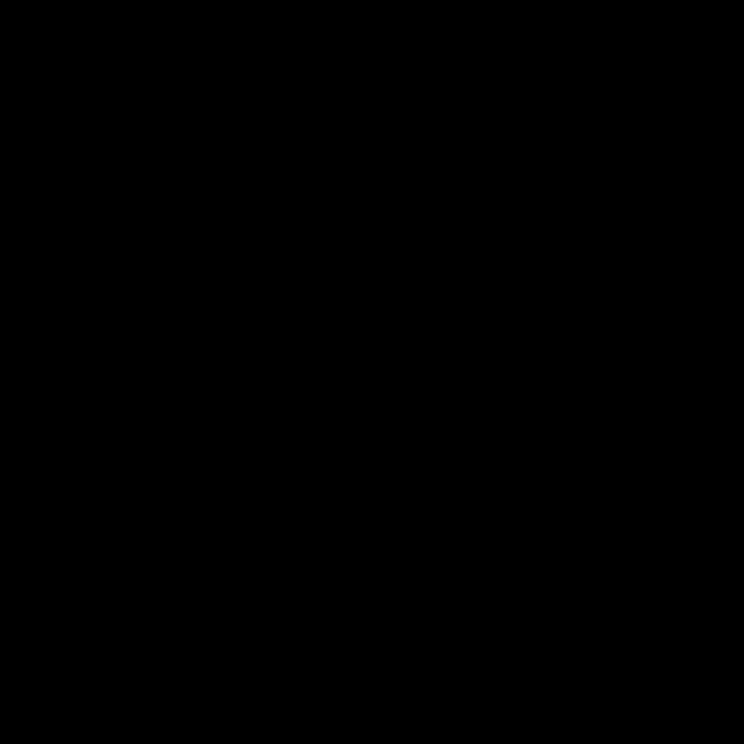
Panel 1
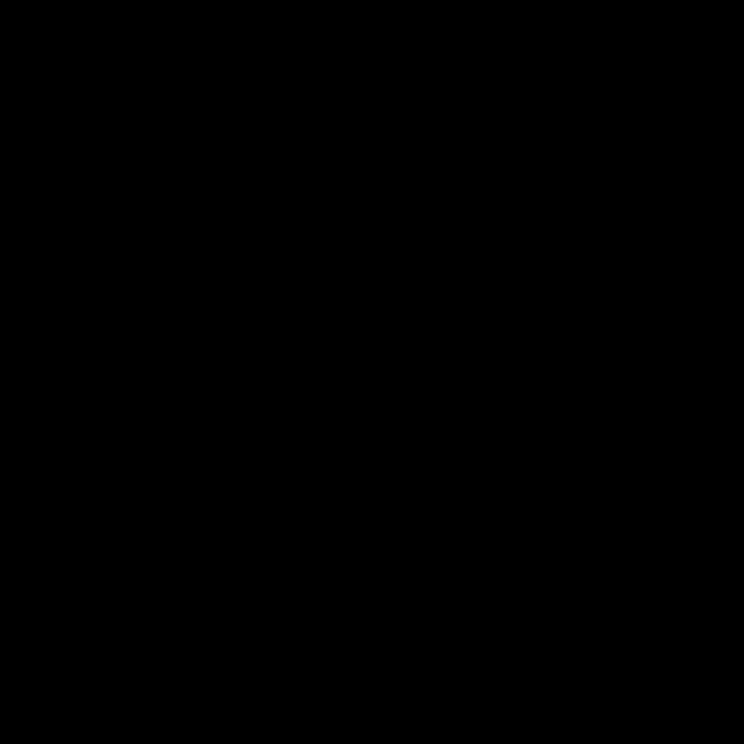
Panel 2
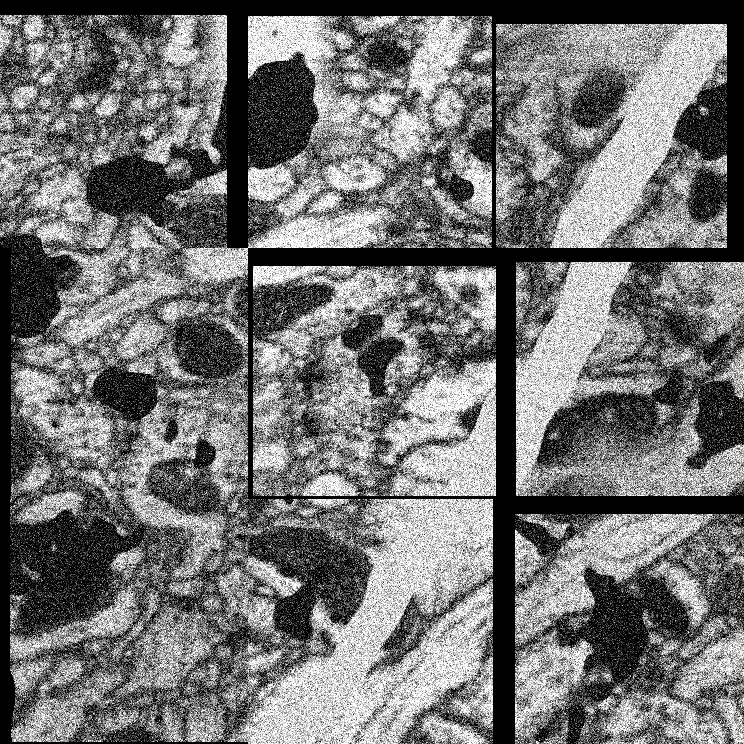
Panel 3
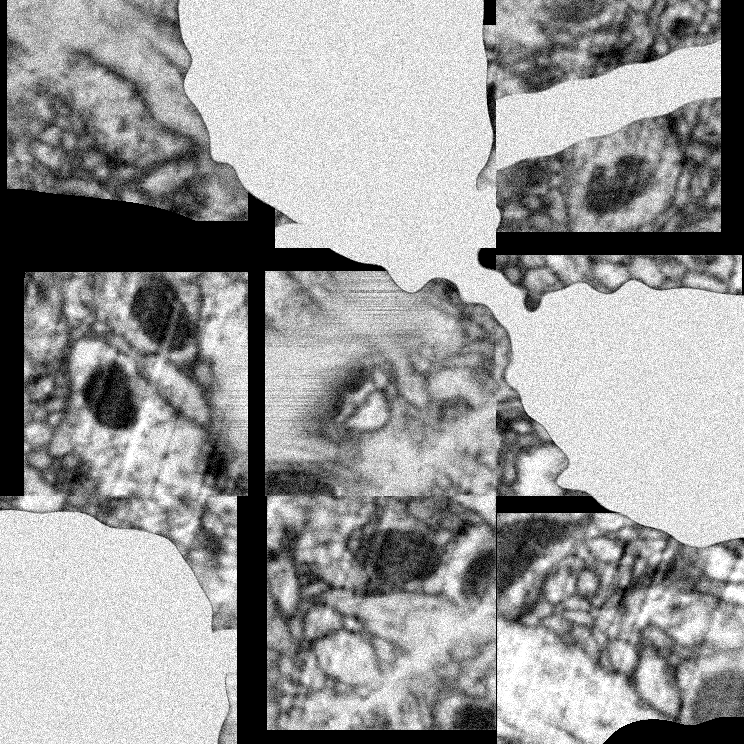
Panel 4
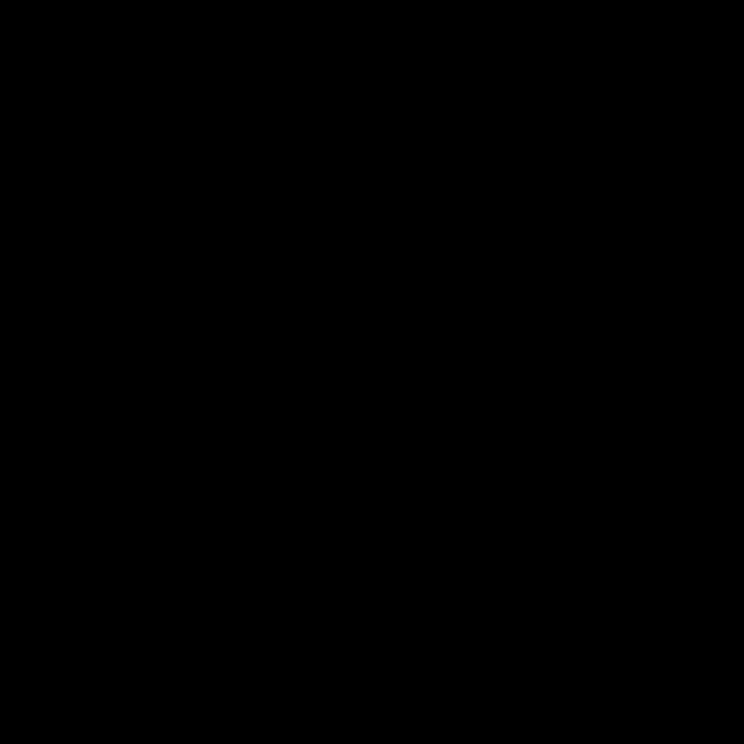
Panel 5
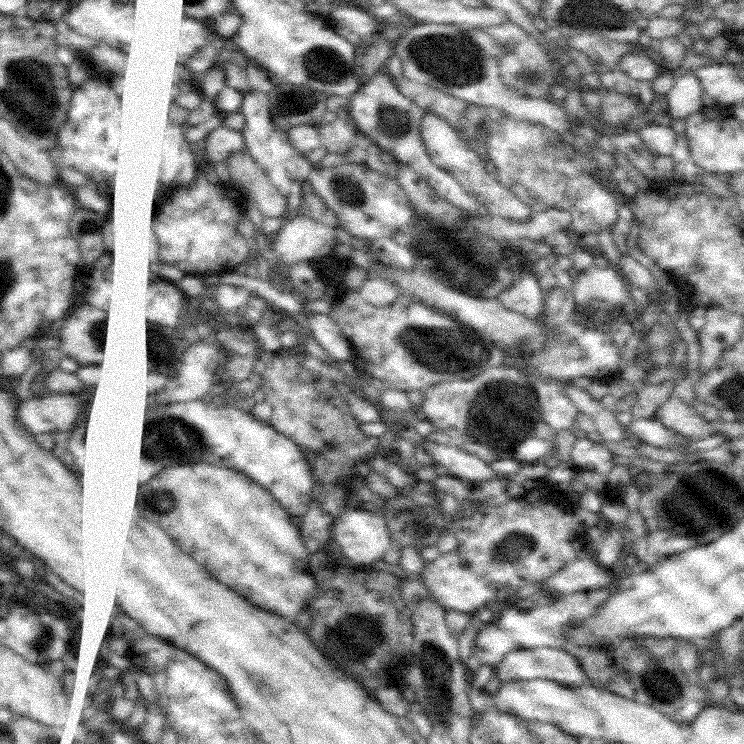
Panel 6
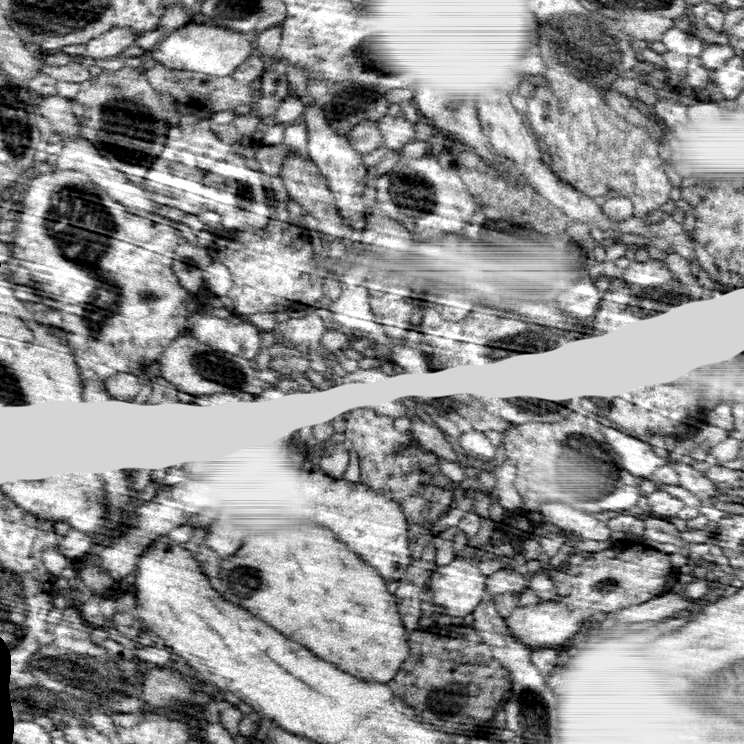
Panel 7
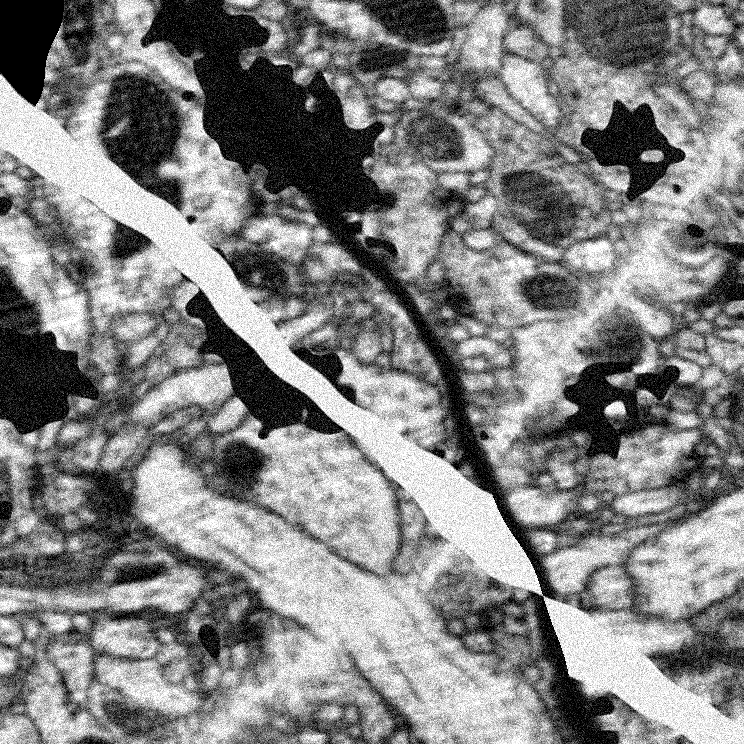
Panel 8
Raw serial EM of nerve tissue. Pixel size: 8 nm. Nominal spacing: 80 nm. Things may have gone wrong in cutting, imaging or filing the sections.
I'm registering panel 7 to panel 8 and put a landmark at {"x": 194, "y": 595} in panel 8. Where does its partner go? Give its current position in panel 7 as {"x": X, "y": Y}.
{"x": 210, "y": 709}

